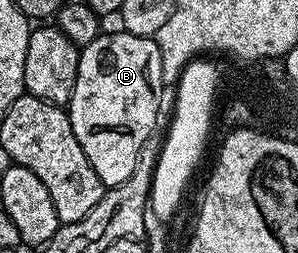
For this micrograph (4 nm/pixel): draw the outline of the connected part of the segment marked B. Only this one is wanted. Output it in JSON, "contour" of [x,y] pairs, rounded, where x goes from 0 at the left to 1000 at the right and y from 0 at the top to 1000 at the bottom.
{"contour":[[[409,115],[389,138],[336,130],[295,186],[275,190],[258,257],[258,320],[245,336],[232,451],[245,526],[312,652],[312,684],[342,715],[349,743],[406,731],[460,668],[460,636],[487,557],[523,530],[520,482],[534,470],[534,372],[554,360],[540,304],[540,209],[517,150],[436,138]]]}

